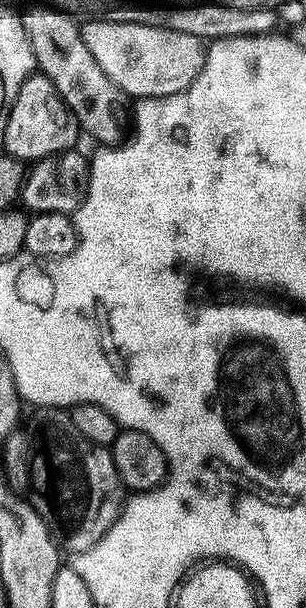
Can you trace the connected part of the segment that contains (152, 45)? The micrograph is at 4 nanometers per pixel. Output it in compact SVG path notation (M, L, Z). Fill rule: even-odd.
M103 18L82 22L81 37L88 50L98 61L102 72L129 97L146 99L148 97L164 97L184 91L199 76L205 60L203 41L182 31L174 31L163 27L152 27L142 23L120 23Z

